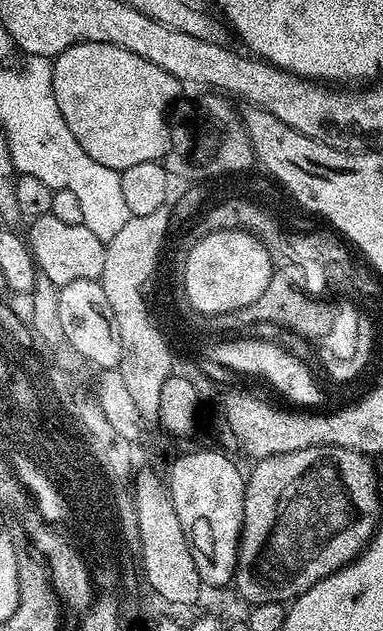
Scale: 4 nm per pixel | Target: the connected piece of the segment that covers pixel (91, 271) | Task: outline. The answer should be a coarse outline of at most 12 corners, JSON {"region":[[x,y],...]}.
{"region":[[50,213],[25,237],[55,286],[102,279],[107,247]]}

